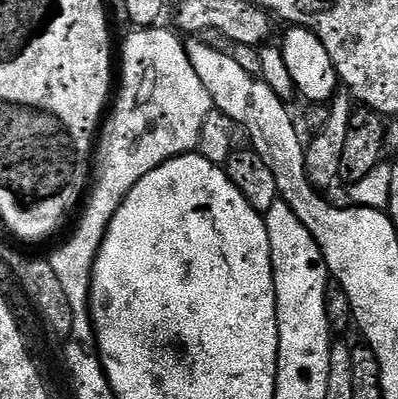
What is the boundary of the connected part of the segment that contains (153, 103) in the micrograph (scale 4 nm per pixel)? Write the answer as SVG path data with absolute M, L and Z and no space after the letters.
M154 27L131 30L131 33L129 33L123 40L123 69L121 69L120 72L118 69L117 72L117 95L114 97L113 107L109 112L109 120L111 116L111 124L104 123L102 125L101 135L97 140L97 176L99 172L99 181L96 182L95 189L93 189L94 184L90 189L89 199L86 201L86 204L88 203L87 209L84 210L83 217L81 217L79 220L79 229L66 237L66 240L68 240L70 244L75 244L75 252L71 252L71 256L75 256L75 260L71 260L71 264L75 264L75 268L67 268L67 272L63 272L63 268L59 268L59 272L57 273L57 282L61 282L61 290L63 291L66 303L68 305L71 303L75 308L81 307L82 304L84 307L84 305L88 303L91 294L91 267L95 264L95 254L99 250L101 233L104 231L104 229L106 229L117 205L120 203L120 201L122 201L123 197L130 192L131 187L134 186L140 178L142 178L145 172L153 171L157 165L163 164L166 162L166 160L173 159L174 156L185 156L194 153L199 146L201 126L205 122L207 115L213 111L213 105L211 99L209 98L209 90L205 90L205 86L201 82L201 78L197 78L197 72L193 70L193 66L187 57L186 47L184 47L182 43L179 45L175 40L155 40L155 31L156 29Z

